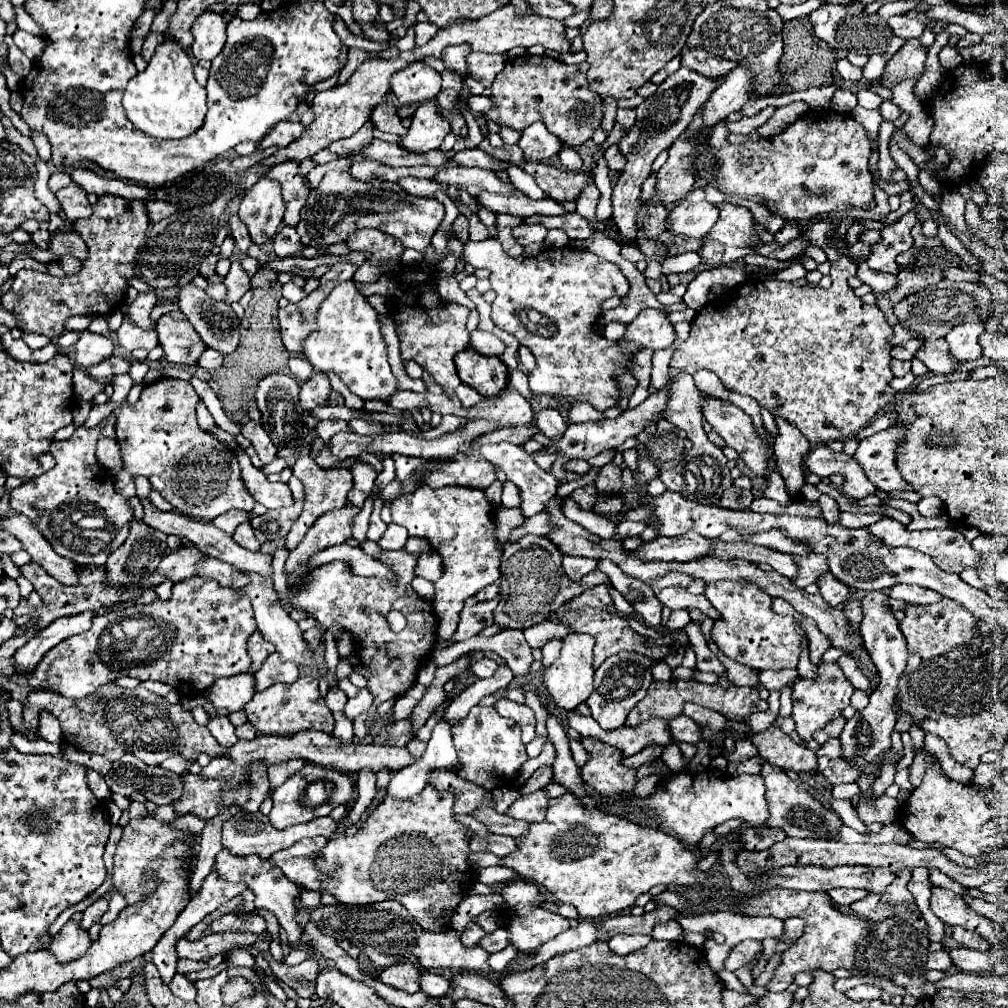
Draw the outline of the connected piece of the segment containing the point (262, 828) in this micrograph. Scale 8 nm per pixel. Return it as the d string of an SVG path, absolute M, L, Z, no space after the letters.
M242 809L242 811L238 811L230 821L224 823L224 829L222 829L222 843L224 843L224 847L232 849L236 855L256 853L256 855L262 855L262 857L266 859L266 857L274 855L276 851L294 845L296 841L300 841L300 839L304 839L304 837L316 837L316 835L330 837L330 835L336 831L336 827L338 827L338 823L332 821L330 817L316 817L316 819L312 819L310 823L300 823L300 825L292 825L292 827L288 827L288 829L284 829L284 831L276 831L276 829L270 825L268 817L262 815L260 811L248 813L248 811Z

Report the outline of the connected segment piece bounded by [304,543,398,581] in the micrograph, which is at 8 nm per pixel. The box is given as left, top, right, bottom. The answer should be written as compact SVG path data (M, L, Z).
M346 543L342 545L332 545L332 547L326 547L318 553L314 553L306 563L304 567L306 569L314 569L314 567L320 567L320 565L326 565L326 563L332 563L332 561L344 561L350 571L354 575L364 575L364 577L380 577L380 579L388 579L388 581L396 581L398 575L386 567L382 561L366 555L360 547L350 547Z

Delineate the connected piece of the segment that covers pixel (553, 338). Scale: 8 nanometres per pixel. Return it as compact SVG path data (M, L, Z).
M486 239L480 243L468 241L464 247L464 257L474 267L486 267L490 271L490 283L496 291L496 299L492 301L492 321L502 331L512 333L520 345L526 345L534 353L538 367L528 373L532 393L550 393L552 397L560 397L560 401L568 401L570 405L576 401L590 403L598 411L606 411L608 407L616 405L618 391L614 375L622 367L628 367L632 355L622 351L620 359L620 347L608 345L608 341L604 341L598 332L598 317L602 315L602 303L608 297L624 297L630 291L628 279L618 265L600 259L588 249L578 249L572 245L546 247L534 257L508 257L498 239Z

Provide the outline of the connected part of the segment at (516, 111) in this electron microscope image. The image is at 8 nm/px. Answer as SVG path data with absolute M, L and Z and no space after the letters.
M520 55L506 59L504 69L496 75L492 83L494 109L484 113L486 119L494 123L508 125L512 129L524 131L536 121L544 121L548 131L562 139L570 147L584 145L592 139L594 131L600 129L604 119L604 99L594 93L588 85L586 73L590 65L566 65L548 55Z

